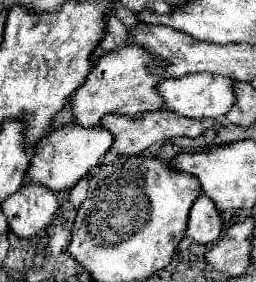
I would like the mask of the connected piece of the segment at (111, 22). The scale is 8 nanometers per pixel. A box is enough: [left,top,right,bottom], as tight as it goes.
[93,16,129,60]

